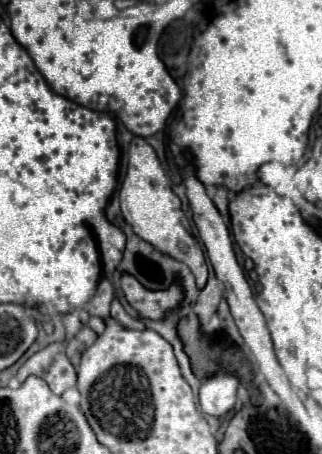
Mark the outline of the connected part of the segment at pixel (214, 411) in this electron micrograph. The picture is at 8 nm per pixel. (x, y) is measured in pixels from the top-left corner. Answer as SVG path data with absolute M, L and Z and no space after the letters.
M216 374L204 380L198 394L202 412L216 418L224 416L228 410L232 410L236 402L236 388L238 388L238 378L230 374Z

